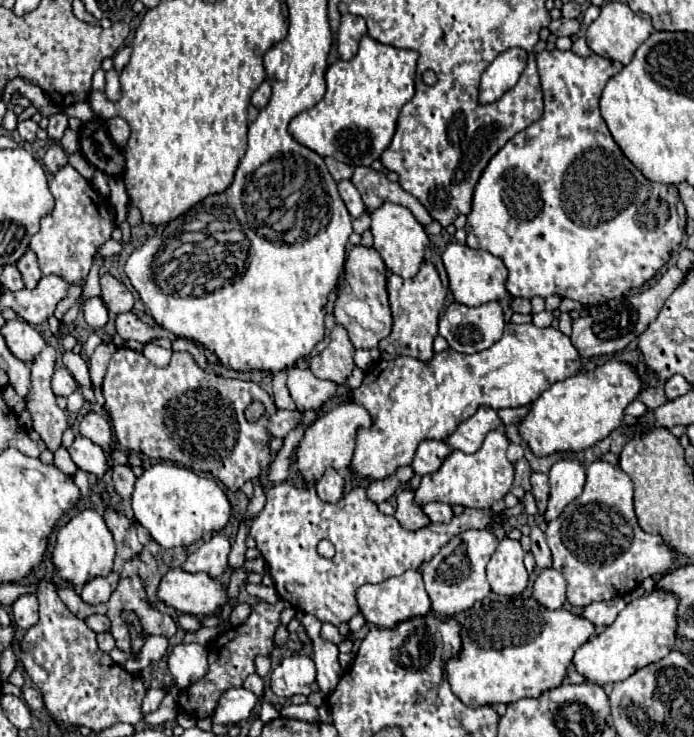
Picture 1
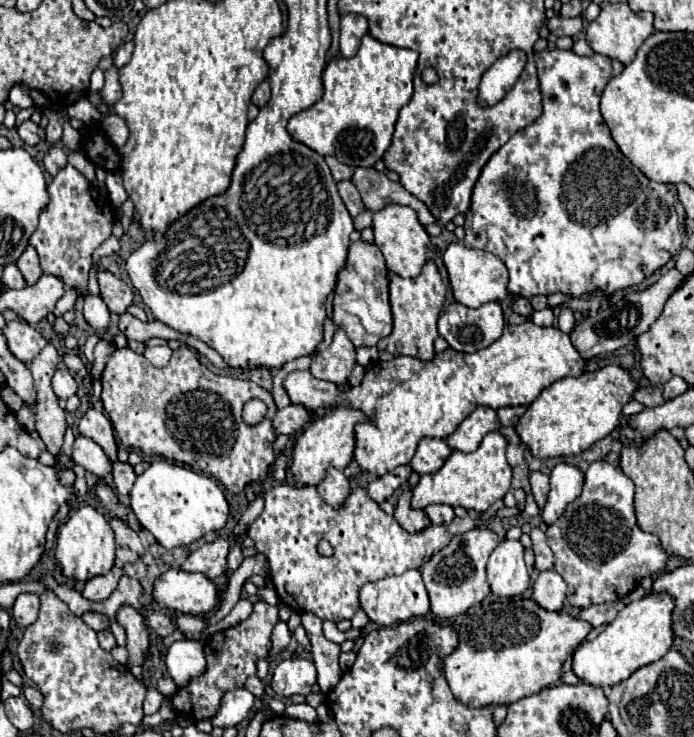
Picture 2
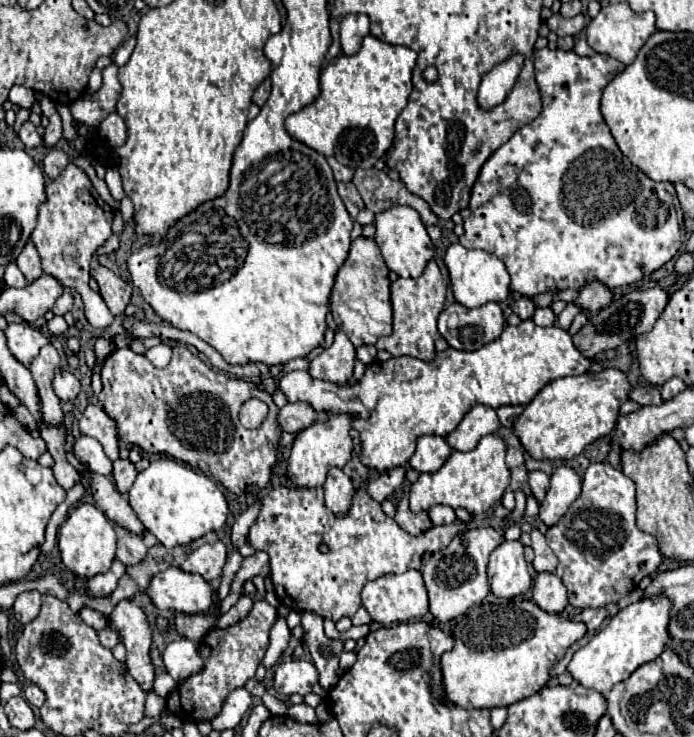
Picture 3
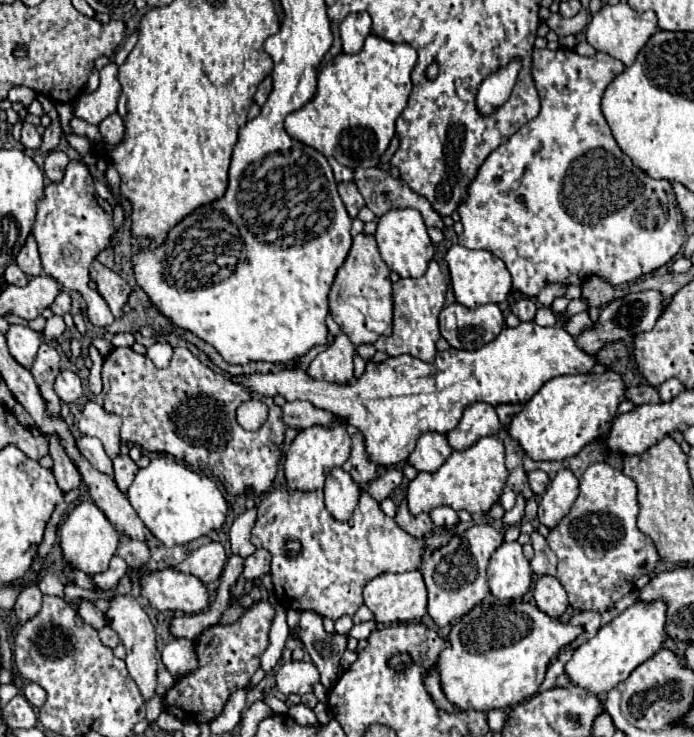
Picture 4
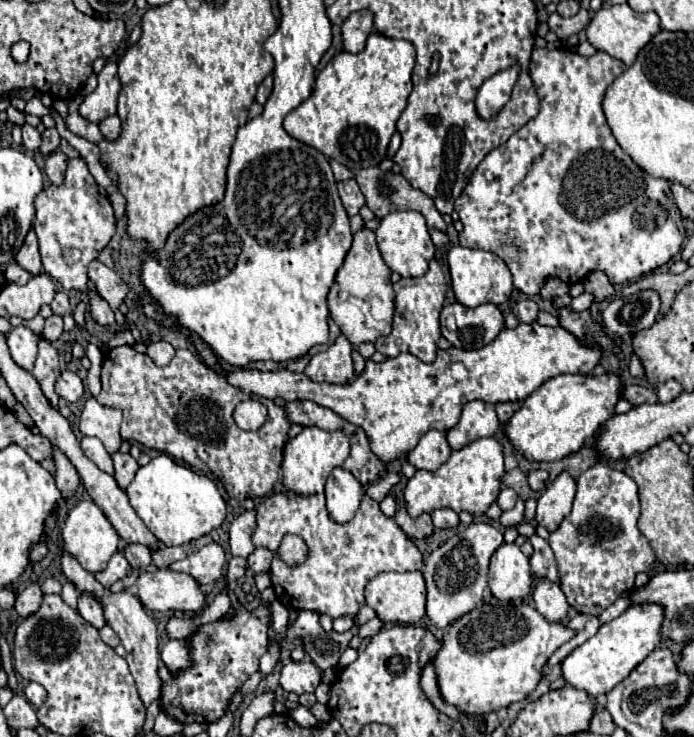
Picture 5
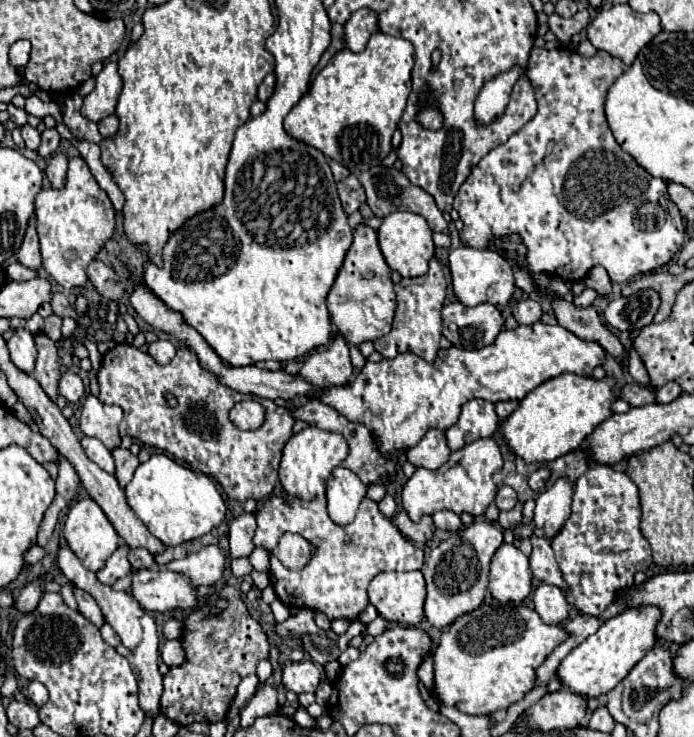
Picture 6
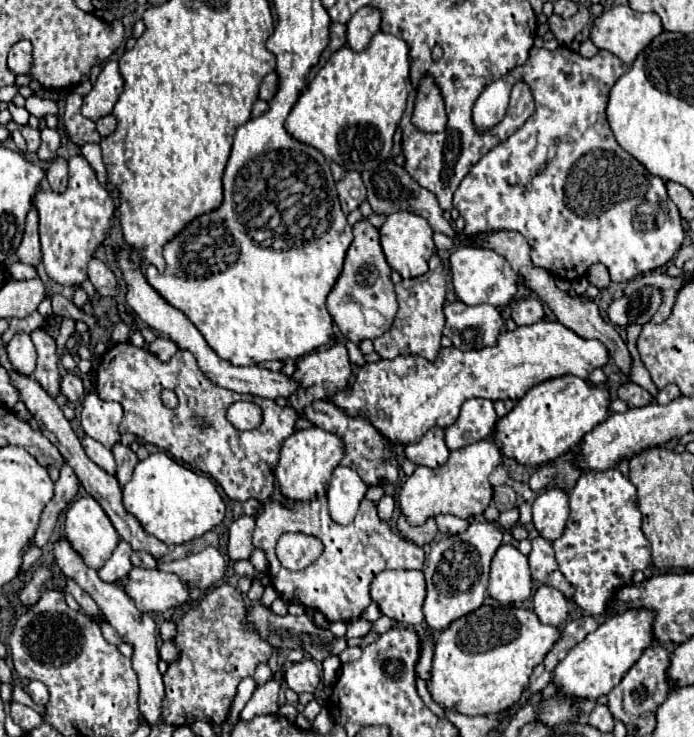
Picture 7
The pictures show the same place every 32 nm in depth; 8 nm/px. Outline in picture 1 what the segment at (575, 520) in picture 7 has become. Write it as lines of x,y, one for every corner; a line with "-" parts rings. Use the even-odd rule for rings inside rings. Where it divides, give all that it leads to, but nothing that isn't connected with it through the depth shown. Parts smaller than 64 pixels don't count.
604,460
592,462
586,468
584,492
574,502
570,502
556,520
548,524
546,538
554,556
552,568
558,570
566,578
566,584
568,584
566,598
572,606
586,608
592,602
620,598
632,592
636,586
640,586
644,578
666,574
670,570
674,552
668,546
662,546
662,538
658,534
646,534
638,526
634,506
632,506
632,494
634,494
634,484
628,474
624,474
620,468

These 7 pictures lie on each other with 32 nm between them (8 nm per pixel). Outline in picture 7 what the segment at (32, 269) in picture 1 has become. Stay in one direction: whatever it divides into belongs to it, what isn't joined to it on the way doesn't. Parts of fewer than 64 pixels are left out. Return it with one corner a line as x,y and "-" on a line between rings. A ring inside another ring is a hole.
32,204
28,216
26,216
26,230
24,230
24,238
22,238
22,244
18,246
18,258
20,262
26,262
26,264
32,264
36,266
42,258
40,254
40,240
38,240
38,210
36,206

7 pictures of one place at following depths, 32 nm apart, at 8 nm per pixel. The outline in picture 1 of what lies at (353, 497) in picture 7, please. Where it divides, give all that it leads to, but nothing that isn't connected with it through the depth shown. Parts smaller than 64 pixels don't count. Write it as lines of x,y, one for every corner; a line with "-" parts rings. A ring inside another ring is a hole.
326,468
324,476
314,484
314,488
318,490
318,496
330,504
336,504
344,498
344,486
346,486
344,476
334,468

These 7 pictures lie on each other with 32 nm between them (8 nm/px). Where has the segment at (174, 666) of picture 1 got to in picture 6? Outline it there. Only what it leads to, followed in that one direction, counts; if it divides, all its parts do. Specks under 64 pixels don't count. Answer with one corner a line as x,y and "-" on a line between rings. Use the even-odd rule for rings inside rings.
166,640
160,648
160,656
168,666
180,664
180,660
184,660
184,652
180,652
180,644
176,644
176,640

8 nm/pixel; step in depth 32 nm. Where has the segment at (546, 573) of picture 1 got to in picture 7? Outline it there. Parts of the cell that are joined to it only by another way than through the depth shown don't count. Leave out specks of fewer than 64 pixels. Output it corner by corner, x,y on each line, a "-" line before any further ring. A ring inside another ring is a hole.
540,586
534,594
534,612
542,624
562,626
568,618
568,600
552,586

